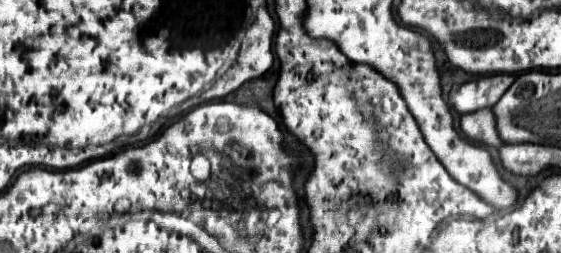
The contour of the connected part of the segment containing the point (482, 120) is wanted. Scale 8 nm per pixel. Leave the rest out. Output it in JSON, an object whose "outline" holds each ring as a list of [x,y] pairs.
{"outline":[[[490,108],[464,114],[460,120],[460,128],[472,140],[478,140],[478,142],[484,142],[484,144],[496,146],[496,148],[504,146],[504,140],[500,138],[500,134],[496,130],[496,114],[492,114]]]}

